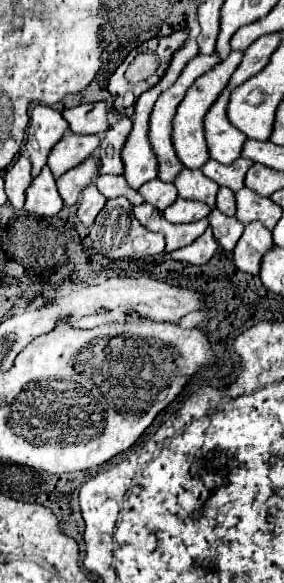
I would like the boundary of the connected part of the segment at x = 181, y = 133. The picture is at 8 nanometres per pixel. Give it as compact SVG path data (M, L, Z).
M232 51L226 59L222 59L208 73L204 73L200 79L196 79L176 109L176 115L172 121L172 145L176 149L180 163L188 169L202 169L202 165L210 159L208 147L204 141L204 113L210 109L212 101L216 101L216 95L220 95L220 91L224 89L224 85L232 77L236 65L240 63L240 57L242 57L240 51Z

